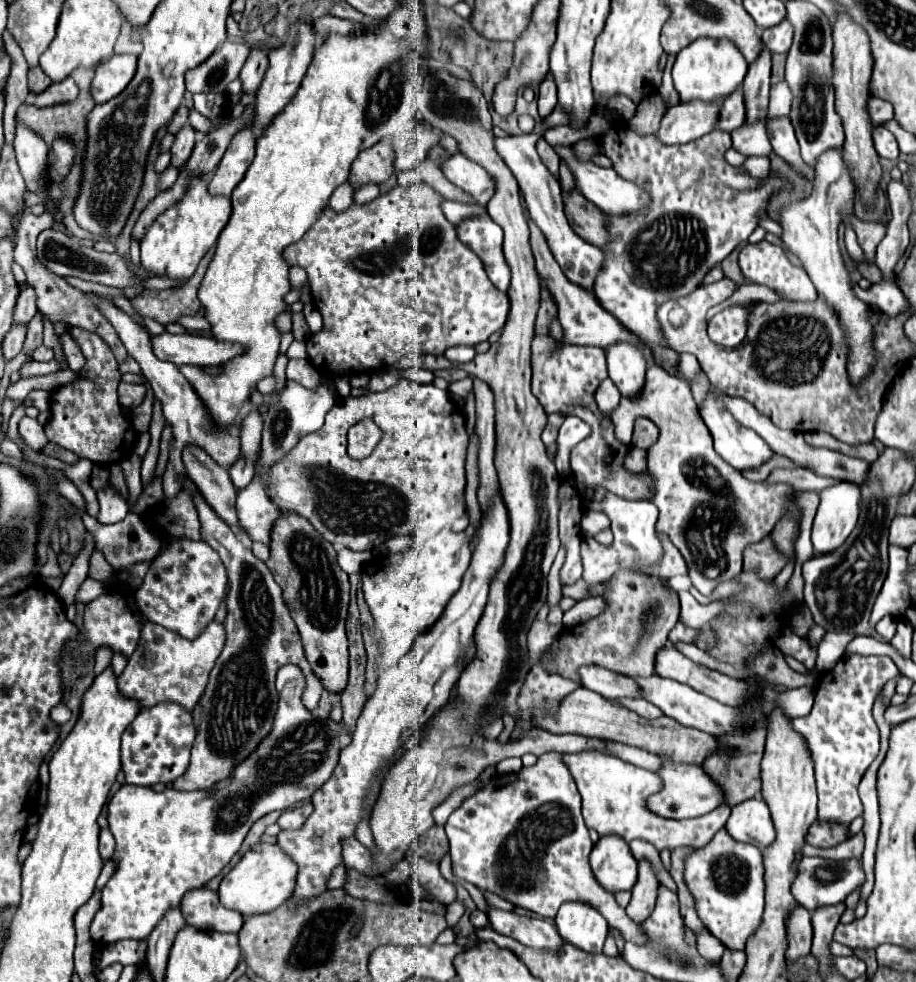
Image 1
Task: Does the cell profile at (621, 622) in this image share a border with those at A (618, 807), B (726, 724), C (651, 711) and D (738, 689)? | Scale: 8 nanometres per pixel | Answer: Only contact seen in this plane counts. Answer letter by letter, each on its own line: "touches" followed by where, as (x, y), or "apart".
A: apart
B: touches (643, 676)
C: apart
D: touches (654, 658)

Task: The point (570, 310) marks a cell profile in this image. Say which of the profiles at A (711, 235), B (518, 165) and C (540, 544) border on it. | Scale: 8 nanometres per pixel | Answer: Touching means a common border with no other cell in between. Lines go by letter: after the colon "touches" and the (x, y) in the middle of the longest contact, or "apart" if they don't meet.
A: touches (628, 328)
B: touches (555, 258)
C: touches (532, 252)

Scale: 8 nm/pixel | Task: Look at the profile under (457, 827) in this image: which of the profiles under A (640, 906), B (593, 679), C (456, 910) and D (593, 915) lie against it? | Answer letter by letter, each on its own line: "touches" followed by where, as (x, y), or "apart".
A: touches (630, 917)
B: apart
C: apart
D: touches (588, 904)

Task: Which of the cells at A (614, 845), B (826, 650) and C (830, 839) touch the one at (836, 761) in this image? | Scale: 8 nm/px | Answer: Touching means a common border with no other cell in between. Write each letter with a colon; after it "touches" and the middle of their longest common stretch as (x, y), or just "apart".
A: apart
B: touches (833, 666)
C: touches (832, 822)

